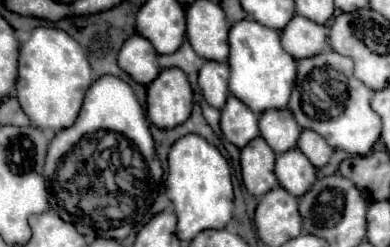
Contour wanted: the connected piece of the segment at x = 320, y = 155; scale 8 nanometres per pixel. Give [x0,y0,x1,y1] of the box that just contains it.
[298,130,334,168]

